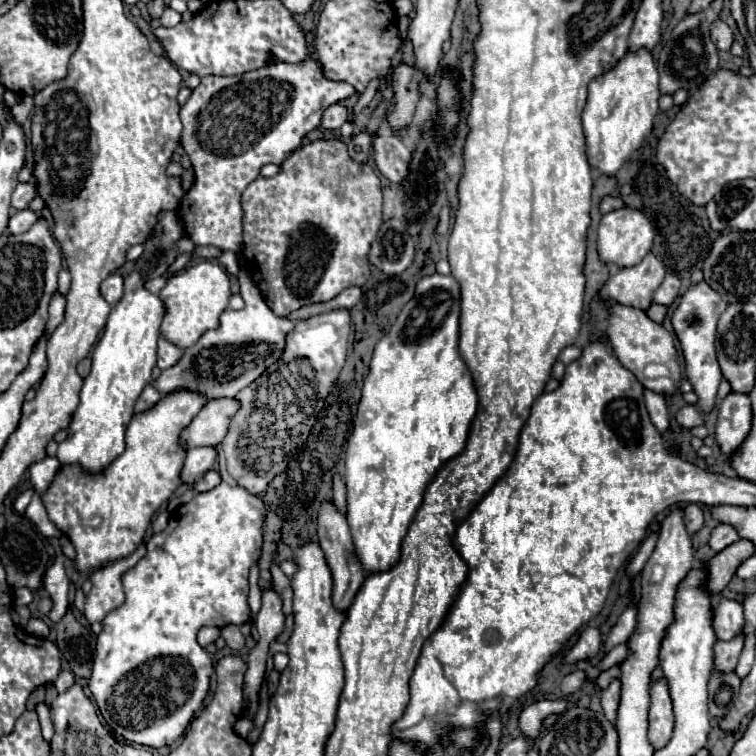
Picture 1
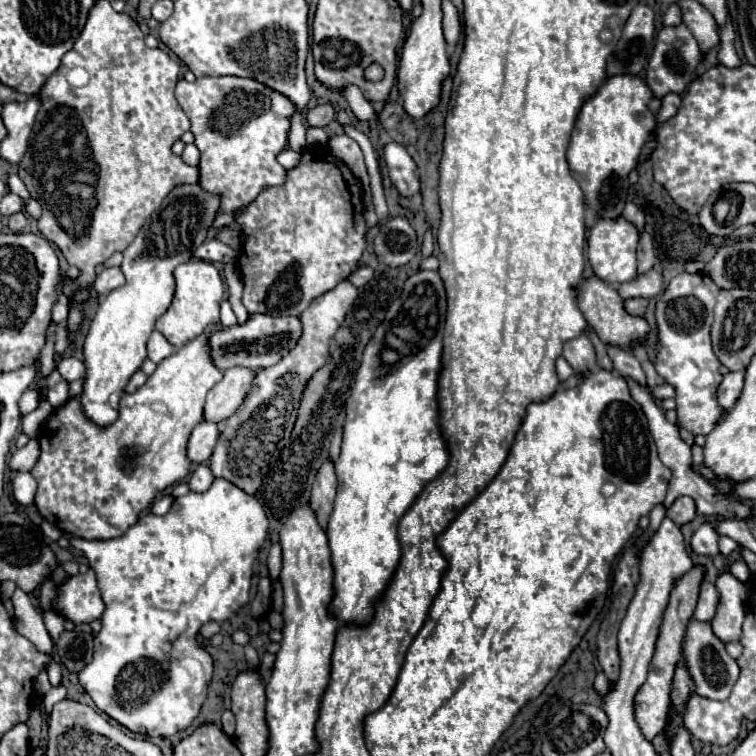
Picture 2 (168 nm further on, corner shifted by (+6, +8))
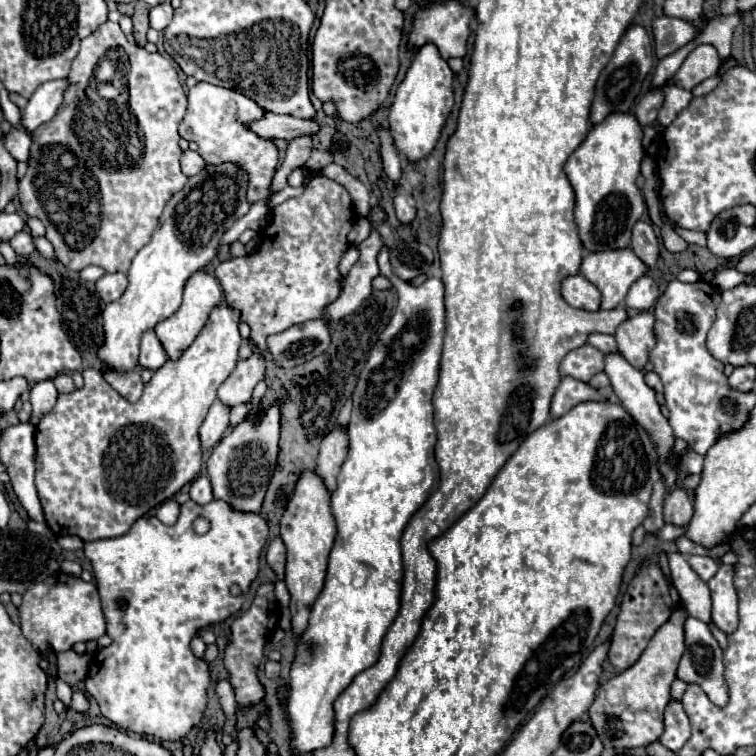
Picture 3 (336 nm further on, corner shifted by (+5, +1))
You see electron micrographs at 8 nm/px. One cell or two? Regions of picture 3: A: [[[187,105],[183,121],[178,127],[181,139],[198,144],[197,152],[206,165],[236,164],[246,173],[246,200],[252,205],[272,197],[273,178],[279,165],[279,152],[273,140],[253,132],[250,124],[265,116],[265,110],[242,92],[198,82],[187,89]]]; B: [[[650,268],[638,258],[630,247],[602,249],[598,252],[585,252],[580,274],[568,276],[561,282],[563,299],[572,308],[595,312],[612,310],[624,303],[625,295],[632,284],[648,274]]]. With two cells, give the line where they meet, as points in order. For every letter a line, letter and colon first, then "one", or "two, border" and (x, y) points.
A: one
B: two, border (580, 273), (600, 292), (600, 308)

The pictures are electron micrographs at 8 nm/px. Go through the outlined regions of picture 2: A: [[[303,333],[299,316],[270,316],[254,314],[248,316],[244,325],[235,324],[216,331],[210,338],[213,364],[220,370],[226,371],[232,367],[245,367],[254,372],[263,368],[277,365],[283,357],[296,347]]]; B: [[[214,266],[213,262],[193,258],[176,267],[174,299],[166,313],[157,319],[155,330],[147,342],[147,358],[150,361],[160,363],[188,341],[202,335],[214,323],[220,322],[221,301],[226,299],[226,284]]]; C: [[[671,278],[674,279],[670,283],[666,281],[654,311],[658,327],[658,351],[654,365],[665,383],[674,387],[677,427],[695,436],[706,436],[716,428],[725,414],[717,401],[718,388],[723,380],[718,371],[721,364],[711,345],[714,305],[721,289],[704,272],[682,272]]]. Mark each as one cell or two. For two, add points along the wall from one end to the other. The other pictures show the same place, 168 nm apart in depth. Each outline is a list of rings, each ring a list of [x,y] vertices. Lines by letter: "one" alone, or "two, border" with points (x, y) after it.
A: one
B: two, border (155, 330), (166, 339), (176, 349)
C: one

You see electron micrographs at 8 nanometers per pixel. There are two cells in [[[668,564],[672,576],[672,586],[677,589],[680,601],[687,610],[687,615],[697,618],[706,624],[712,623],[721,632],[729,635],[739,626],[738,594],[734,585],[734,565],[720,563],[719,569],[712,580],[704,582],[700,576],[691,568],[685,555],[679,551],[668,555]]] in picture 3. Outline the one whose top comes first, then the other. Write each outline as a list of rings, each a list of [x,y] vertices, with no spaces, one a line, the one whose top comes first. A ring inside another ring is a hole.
[[[679,551],[668,555],[668,564],[672,576],[671,584],[677,589],[687,615],[706,624],[712,623],[712,598],[707,582],[700,578],[687,562],[685,555]]]
[[[720,563],[712,580],[707,582],[712,598],[712,624],[729,635],[739,626],[738,594],[734,585],[734,565]]]

